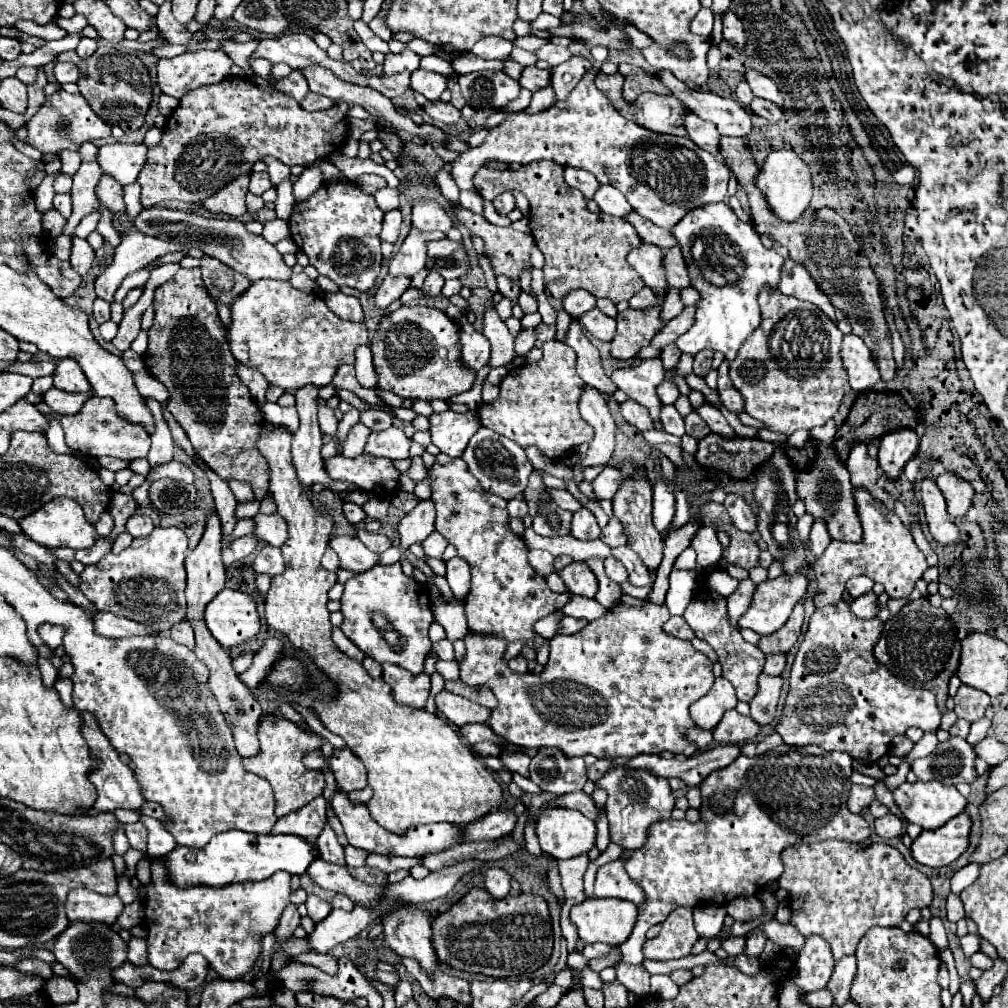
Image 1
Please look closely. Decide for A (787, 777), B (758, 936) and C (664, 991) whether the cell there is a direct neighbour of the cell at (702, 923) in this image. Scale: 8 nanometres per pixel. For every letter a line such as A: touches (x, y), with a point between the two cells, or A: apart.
A: touches (709, 902)
B: apart
C: apart

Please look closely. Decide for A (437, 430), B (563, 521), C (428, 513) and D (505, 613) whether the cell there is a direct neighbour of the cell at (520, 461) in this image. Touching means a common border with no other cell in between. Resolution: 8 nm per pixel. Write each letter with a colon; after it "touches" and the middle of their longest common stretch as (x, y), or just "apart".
A: touches (469, 440)
B: touches (527, 483)
C: apart
D: touches (480, 483)

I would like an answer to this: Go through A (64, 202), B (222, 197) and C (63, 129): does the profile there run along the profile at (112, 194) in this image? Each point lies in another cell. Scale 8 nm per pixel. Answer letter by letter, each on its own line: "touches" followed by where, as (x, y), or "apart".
A: apart
B: apart
C: apart

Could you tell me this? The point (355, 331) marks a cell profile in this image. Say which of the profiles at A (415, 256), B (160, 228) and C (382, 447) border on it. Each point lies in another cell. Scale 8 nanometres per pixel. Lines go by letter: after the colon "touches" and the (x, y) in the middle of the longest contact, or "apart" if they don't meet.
A: apart
B: touches (271, 278)
C: apart

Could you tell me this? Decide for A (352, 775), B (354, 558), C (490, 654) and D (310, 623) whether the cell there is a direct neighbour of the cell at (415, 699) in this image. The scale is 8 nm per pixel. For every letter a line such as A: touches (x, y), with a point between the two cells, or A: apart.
A: apart
B: apart
C: apart
D: touches (396, 699)

